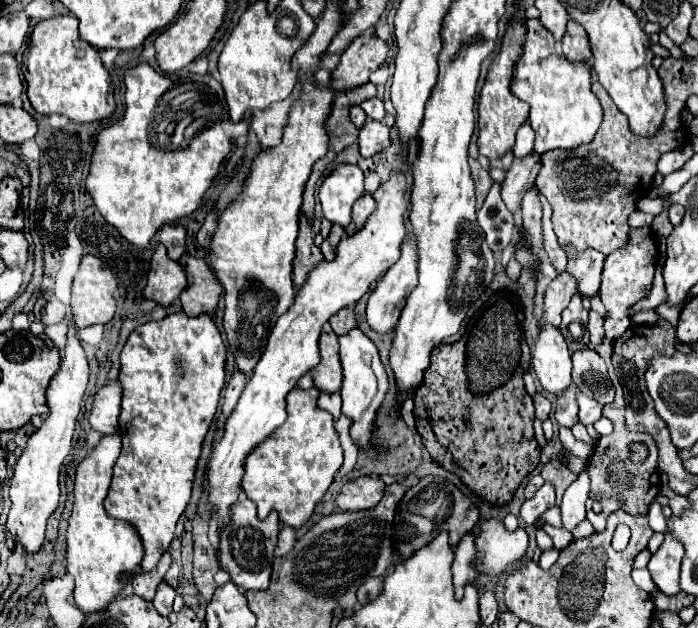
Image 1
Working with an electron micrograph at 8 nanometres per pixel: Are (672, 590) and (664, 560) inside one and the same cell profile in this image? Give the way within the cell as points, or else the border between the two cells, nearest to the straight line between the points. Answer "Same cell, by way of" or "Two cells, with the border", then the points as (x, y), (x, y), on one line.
Same cell, by way of (670, 587)

